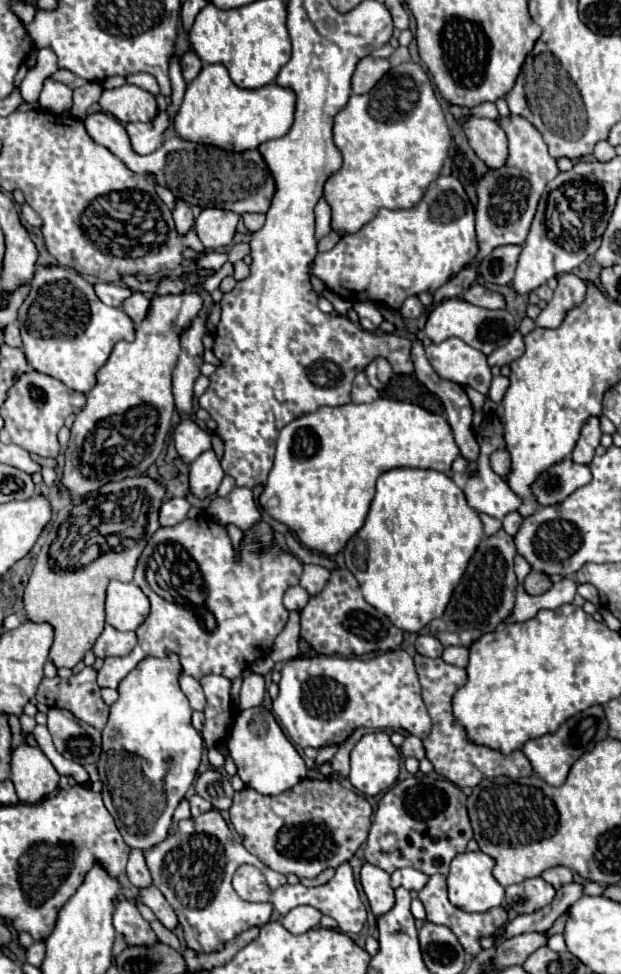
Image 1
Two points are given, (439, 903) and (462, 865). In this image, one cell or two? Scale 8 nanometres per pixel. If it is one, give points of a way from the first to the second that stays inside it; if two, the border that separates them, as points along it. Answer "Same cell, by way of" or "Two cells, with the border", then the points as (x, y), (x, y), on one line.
Two cells, with the border (446, 875), (448, 897), (451, 904), (461, 908), (461, 910), (465, 910), (465, 912), (480, 913)

